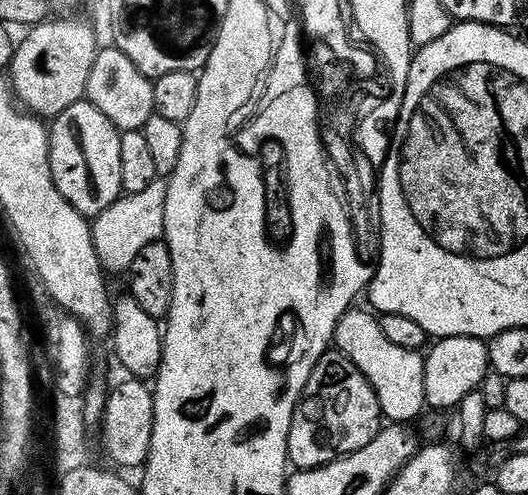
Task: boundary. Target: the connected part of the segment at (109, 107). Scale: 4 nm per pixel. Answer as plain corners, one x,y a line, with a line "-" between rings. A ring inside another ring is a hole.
114,45
100,46
96,50
93,65
89,68
85,98
88,103
101,109
101,113
109,117
109,121
120,133
142,129
145,121
149,121
149,117
155,114
152,80
141,73
141,69
137,69
137,65
133,65
133,61
129,61
129,57
125,57
125,53
121,53
121,49

